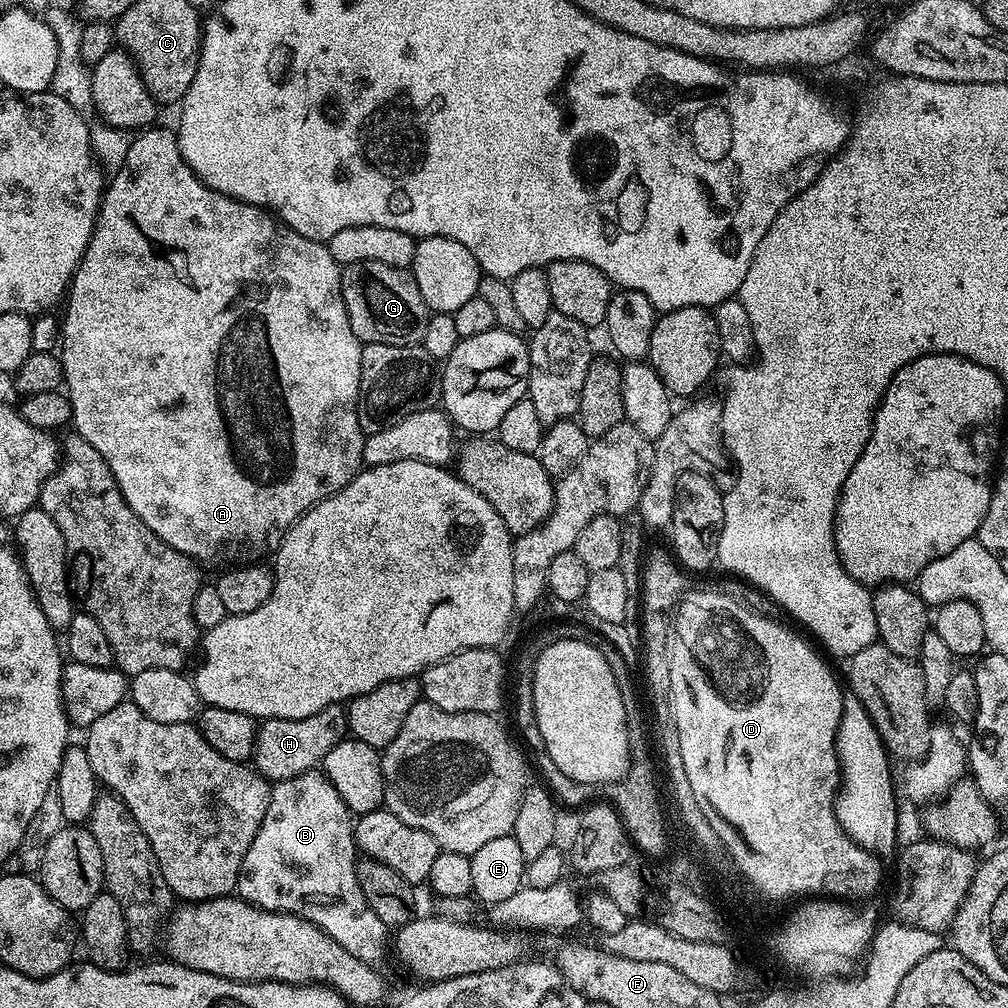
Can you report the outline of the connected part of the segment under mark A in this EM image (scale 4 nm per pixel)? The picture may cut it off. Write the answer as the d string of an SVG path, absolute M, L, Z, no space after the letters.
M149 126L131 141L125 161L115 169L116 177L113 180L111 177L110 183L104 189L104 199L100 201L100 212L96 216L96 229L92 231L88 249L85 250L84 257L80 260L79 268L72 275L71 284L68 285L58 345L58 355L64 367L63 387L66 389L66 395L72 407L71 423L74 425L75 432L82 438L86 438L86 442L90 442L90 446L94 446L94 450L98 450L98 454L102 454L102 458L106 462L106 466L110 466L110 474L114 474L118 490L122 494L122 498L126 498L130 510L134 510L134 514L138 514L138 518L142 518L142 522L146 522L146 526L150 526L150 530L154 530L154 534L158 534L158 538L162 538L162 542L166 542L166 546L191 556L193 561L201 566L213 564L218 568L217 570L224 570L229 566L255 565L264 560L263 556L271 557L275 553L284 541L284 535L292 529L293 524L309 508L315 506L319 500L325 500L327 496L333 496L338 490L342 490L355 478L356 473L361 471L364 464L366 434L360 429L356 403L358 402L360 371L362 370L362 342L354 334L354 330L350 326L350 318L346 314L346 302L342 298L342 282L340 281L342 266L330 254L327 243L311 240L298 234L283 220L258 204L247 204L236 200L233 196L227 196L203 184L192 173L192 167L182 158L177 133L173 129L171 132L168 128L160 127Z

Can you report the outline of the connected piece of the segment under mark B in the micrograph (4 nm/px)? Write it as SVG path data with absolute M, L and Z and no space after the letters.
M323 771L303 772L294 778L278 780L272 784L270 806L266 806L266 818L262 818L262 826L258 826L258 834L254 834L250 850L246 850L246 858L242 858L236 892L240 899L255 908L265 908L268 912L285 912L309 920L311 924L330 934L330 938L334 938L338 946L346 946L346 950L350 950L350 954L354 954L359 960L375 965L384 952L386 929L378 914L370 910L358 886L357 859L354 820L338 790L334 790Z

